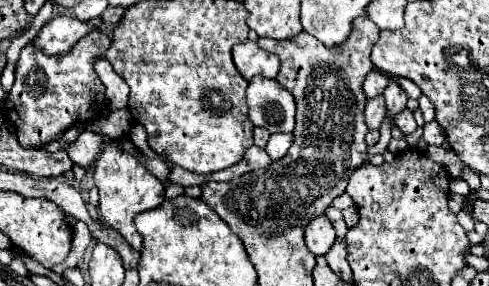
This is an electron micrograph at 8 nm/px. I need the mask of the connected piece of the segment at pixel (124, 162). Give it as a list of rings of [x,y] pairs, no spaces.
[[[116,141],[108,143],[102,151],[102,155],[96,159],[96,163],[94,163],[94,181],[96,181],[98,193],[100,193],[98,209],[100,209],[102,219],[114,231],[120,231],[124,241],[134,251],[142,251],[142,235],[134,227],[134,215],[142,213],[142,211],[156,209],[160,205],[160,201],[166,199],[164,197],[164,185],[152,173],[148,173],[148,169],[144,169],[144,165],[140,165],[136,157],[120,151]]]

